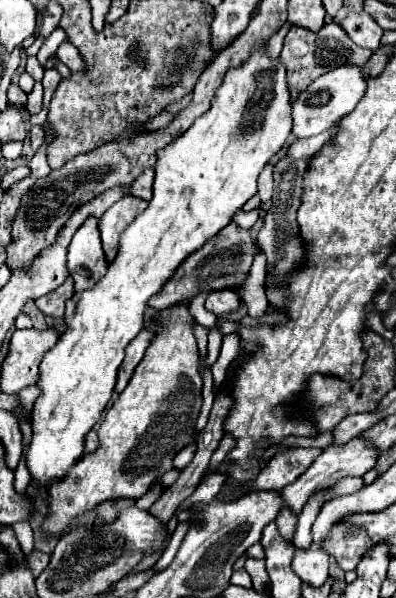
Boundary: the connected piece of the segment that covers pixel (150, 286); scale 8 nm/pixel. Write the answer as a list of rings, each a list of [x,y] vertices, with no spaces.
[[[264,43],[252,51],[248,61],[228,69],[220,89],[212,97],[210,111],[198,117],[198,121],[194,121],[188,131],[158,151],[158,161],[154,165],[154,197],[148,209],[140,213],[122,233],[118,255],[108,265],[104,281],[98,287],[74,293],[74,297],[66,303],[64,333],[40,363],[40,379],[36,383],[40,397],[34,403],[32,441],[24,457],[34,485],[48,487],[52,481],[62,481],[70,465],[82,459],[86,435],[98,423],[112,397],[116,371],[124,359],[124,349],[142,331],[146,301],[158,293],[158,289],[162,289],[162,285],[170,279],[170,273],[174,273],[174,269],[178,269],[178,265],[190,253],[194,253],[194,249],[200,249],[210,237],[222,231],[230,223],[232,215],[252,195],[256,195],[256,181],[262,167],[284,147],[292,131],[290,113],[292,103],[286,83],[286,69],[280,59],[266,55]]]

